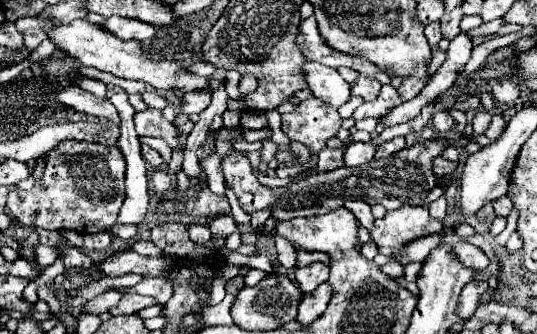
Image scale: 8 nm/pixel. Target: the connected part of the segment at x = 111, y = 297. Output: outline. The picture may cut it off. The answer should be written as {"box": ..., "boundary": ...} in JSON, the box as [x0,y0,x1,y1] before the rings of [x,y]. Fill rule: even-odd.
{"box":[81,290,121,316],"boundary":[[[107,290],[107,292],[95,296],[93,300],[89,300],[89,302],[81,308],[81,314],[95,314],[95,316],[99,316],[99,314],[107,312],[111,306],[115,306],[119,300],[121,300],[121,292],[117,292],[117,290]]]}

